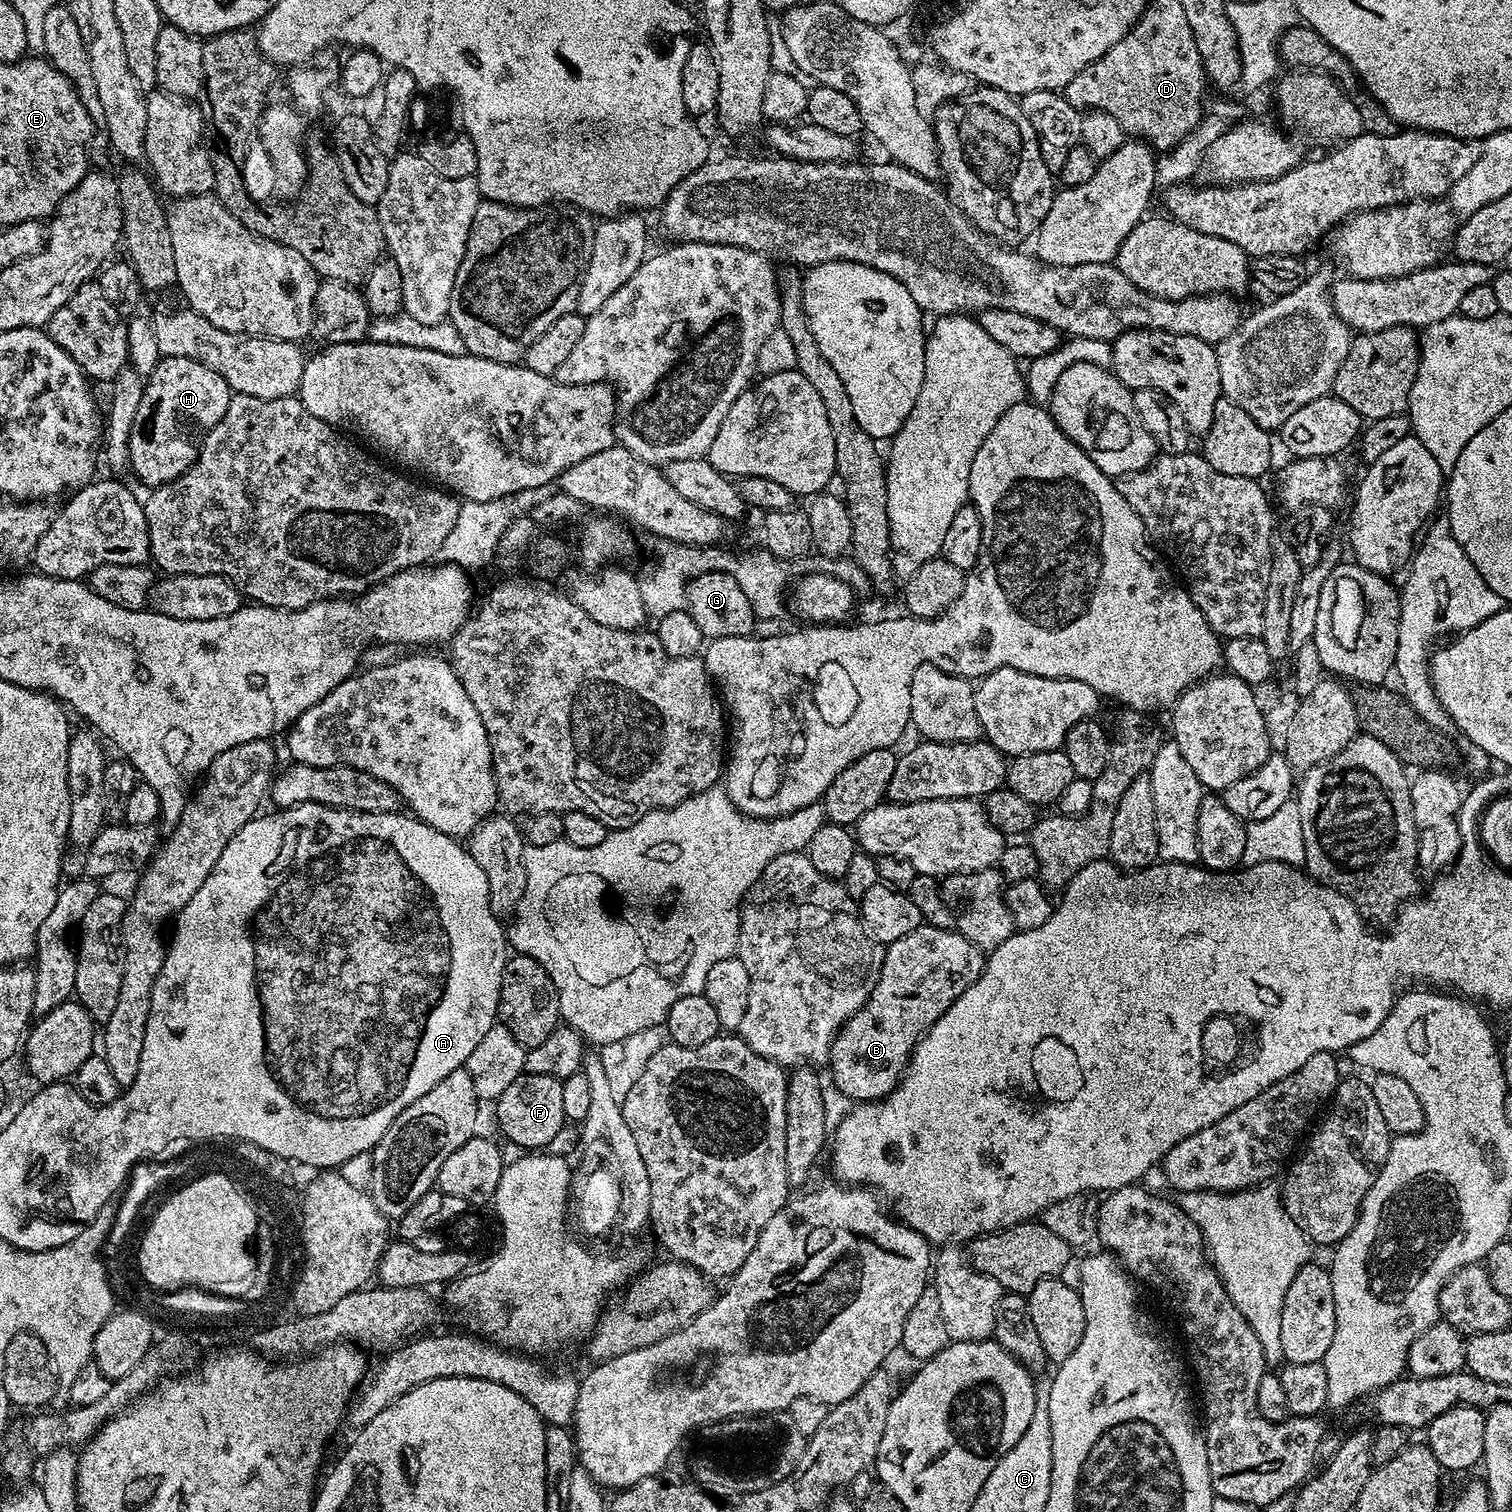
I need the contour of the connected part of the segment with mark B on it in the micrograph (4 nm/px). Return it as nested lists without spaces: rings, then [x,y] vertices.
[[[923,922],[910,930],[906,938],[898,938],[893,944],[887,945],[882,952],[880,973],[872,997],[841,1026],[832,1043],[830,1069],[832,1068],[831,1083],[834,1087],[852,1102],[875,1102],[892,1093],[908,1067],[908,1059],[912,1057],[916,1043],[980,977],[985,963],[985,949],[970,942],[970,938],[953,929],[930,926]]]

